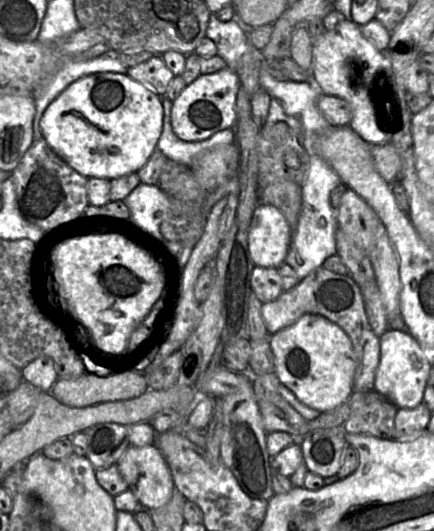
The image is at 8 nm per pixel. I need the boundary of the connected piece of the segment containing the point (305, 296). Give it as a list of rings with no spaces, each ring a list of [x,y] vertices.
[[[320,266],[294,288],[263,304],[261,312],[269,335],[294,324],[305,314],[319,314],[336,323],[350,338],[356,355],[354,392],[374,389],[376,370],[380,362],[380,339],[369,324],[361,289],[350,275],[340,275]]]

